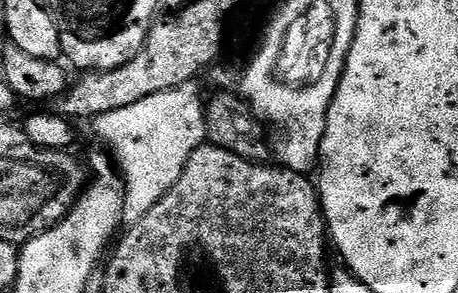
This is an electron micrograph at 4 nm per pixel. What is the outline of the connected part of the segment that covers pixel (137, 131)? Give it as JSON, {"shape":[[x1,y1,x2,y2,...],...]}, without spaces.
{"shape":[[184,85,168,91,163,111,155,111,161,99,154,95,120,111,96,115,93,120,96,133,105,142,111,143,115,150,114,158,121,168,124,182,123,215,128,222,139,220,157,201,163,199,178,181,179,172,186,165,187,158,200,146,201,139,195,136,193,128,187,127,187,123,195,119,194,111,201,107,201,99,199,103,199,95,193,88]]}

